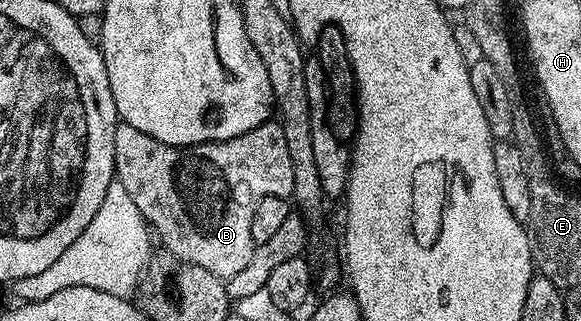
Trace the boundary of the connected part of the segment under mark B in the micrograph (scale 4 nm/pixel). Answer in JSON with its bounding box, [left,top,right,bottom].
[114,119,295,280]

